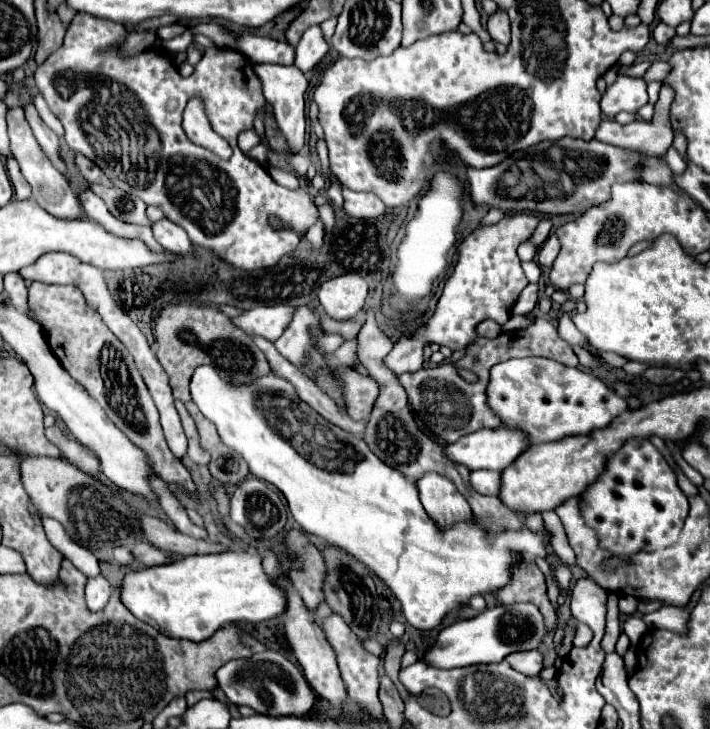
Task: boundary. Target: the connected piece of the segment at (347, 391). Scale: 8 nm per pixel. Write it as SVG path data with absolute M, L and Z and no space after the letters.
M345 369L341 381L343 381L343 395L349 417L355 421L365 421L371 415L381 385L373 377L363 377L353 369Z

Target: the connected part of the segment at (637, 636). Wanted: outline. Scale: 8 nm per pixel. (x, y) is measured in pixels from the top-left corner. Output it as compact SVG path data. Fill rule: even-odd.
M639 615L629 617L629 619L625 621L625 625L623 625L623 633L627 633L627 637L631 639L633 645L637 645L637 643L641 641L645 629L647 629L647 625L645 625L645 621L643 621Z

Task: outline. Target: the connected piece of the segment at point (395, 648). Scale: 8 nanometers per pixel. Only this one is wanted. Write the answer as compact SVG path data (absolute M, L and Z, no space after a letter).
M393 641L393 643L389 643L383 661L385 661L385 673L387 673L387 675L391 677L391 681L397 685L397 689L399 689L399 693L401 693L401 699L407 701L409 697L408 692L403 689L403 683L399 681L399 669L401 669L399 665L401 665L403 653L405 653L403 643L401 643L401 641Z

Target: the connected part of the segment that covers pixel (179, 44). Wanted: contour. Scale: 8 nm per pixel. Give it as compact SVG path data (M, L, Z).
M185 29L181 35L173 37L167 45L169 45L171 53L179 53L179 51L185 51L185 49L187 49L189 41L193 41L193 33L191 33L191 29Z

